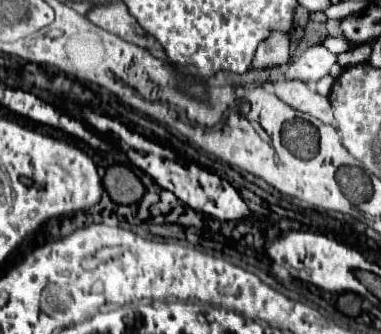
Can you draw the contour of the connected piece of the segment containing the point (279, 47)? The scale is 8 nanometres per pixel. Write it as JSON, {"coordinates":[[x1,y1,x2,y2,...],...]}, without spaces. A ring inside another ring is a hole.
{"coordinates":[[272,34,264,40,252,60,252,68,284,66,290,60,290,38,286,34]]}

